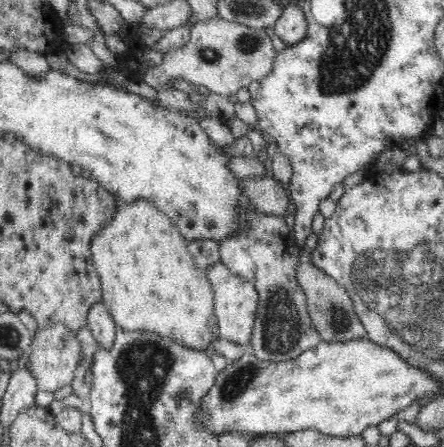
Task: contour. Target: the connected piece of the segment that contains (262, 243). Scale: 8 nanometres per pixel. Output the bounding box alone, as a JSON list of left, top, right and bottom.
[219,204,322,363]

